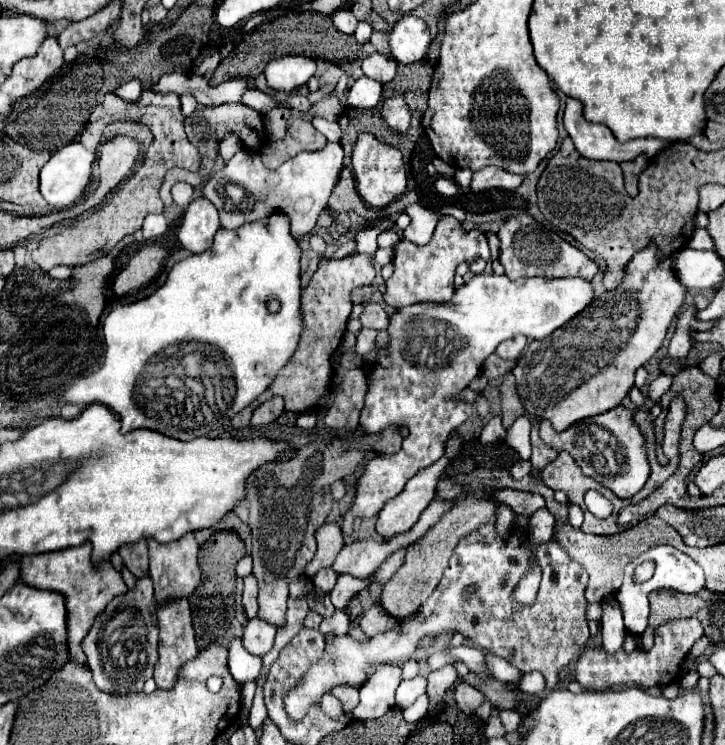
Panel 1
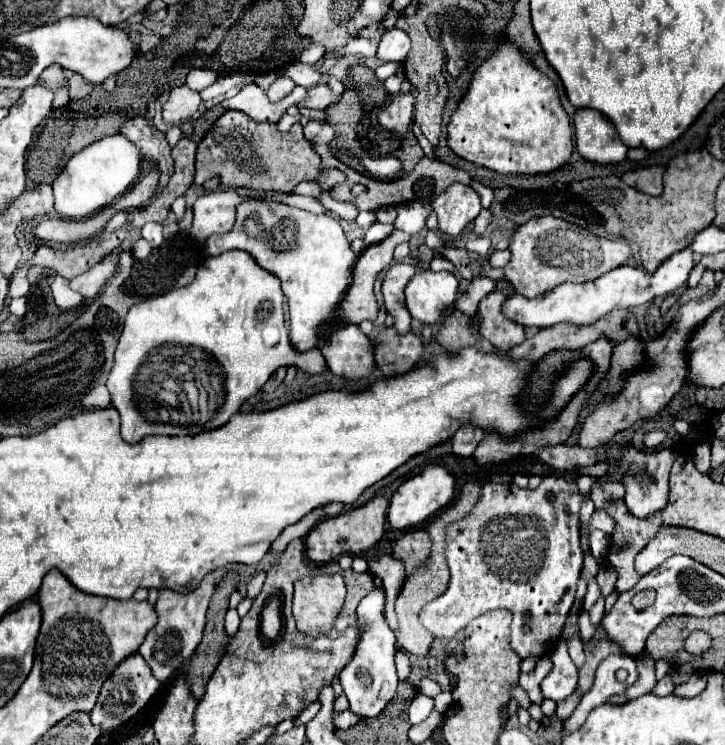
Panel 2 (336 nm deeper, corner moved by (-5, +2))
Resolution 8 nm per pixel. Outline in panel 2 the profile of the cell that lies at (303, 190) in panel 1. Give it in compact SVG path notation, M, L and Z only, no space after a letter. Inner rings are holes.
M251 200L239 206L233 230L209 236L207 248L209 256L219 256L227 250L245 250L263 270L269 270L281 280L281 290L289 304L289 336L295 350L305 352L317 348L323 354L327 368L349 380L367 378L371 374L371 368L375 366L373 344L359 326L353 324L325 330L329 318L333 318L333 310L337 310L337 302L349 288L353 266L357 262L357 254L351 250L337 220L283 204Z

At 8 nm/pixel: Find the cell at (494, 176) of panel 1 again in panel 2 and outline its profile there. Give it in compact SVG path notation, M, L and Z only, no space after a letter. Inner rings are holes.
M451 184L431 202L431 206L435 208L439 230L451 238L457 238L481 210L475 190L463 184Z

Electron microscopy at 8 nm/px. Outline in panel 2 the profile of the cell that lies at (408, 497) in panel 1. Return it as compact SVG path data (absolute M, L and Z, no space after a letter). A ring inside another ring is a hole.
M375 590L361 600L357 608L359 622L363 624L363 636L357 644L357 652L353 660L341 672L341 686L345 696L349 698L351 712L361 716L377 716L387 702L395 696L397 690L397 672L395 672L395 652L397 642L393 632L385 620L385 594L383 590Z

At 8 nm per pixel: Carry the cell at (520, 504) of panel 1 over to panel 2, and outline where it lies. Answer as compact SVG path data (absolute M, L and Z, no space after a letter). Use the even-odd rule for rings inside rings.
M595 510L593 520L591 520L591 530L597 530L597 528L611 536L611 534L615 532L615 522L613 522L613 518L609 518L609 514L605 514L603 510Z

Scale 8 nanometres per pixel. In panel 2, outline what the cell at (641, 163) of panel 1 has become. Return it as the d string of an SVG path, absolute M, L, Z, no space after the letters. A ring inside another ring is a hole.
M649 166L649 168L641 168L641 170L633 170L633 172L625 172L621 176L621 180L631 186L631 188L637 188L645 194L651 194L651 196L659 196L663 192L663 172L665 168L663 166Z

